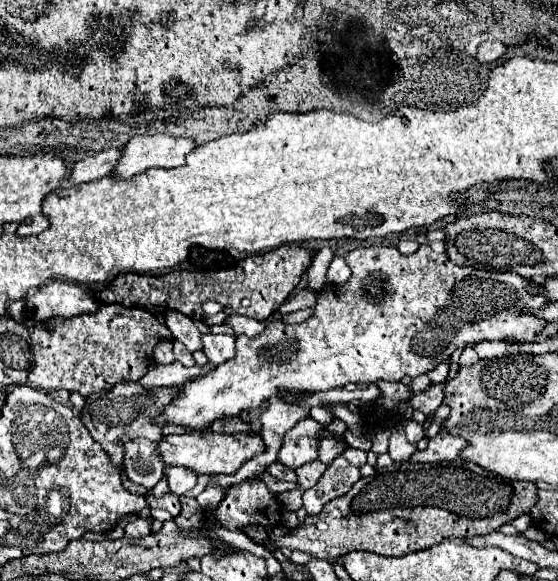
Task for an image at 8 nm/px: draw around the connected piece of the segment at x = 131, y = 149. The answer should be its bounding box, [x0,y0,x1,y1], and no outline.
[113,133,197,179]

